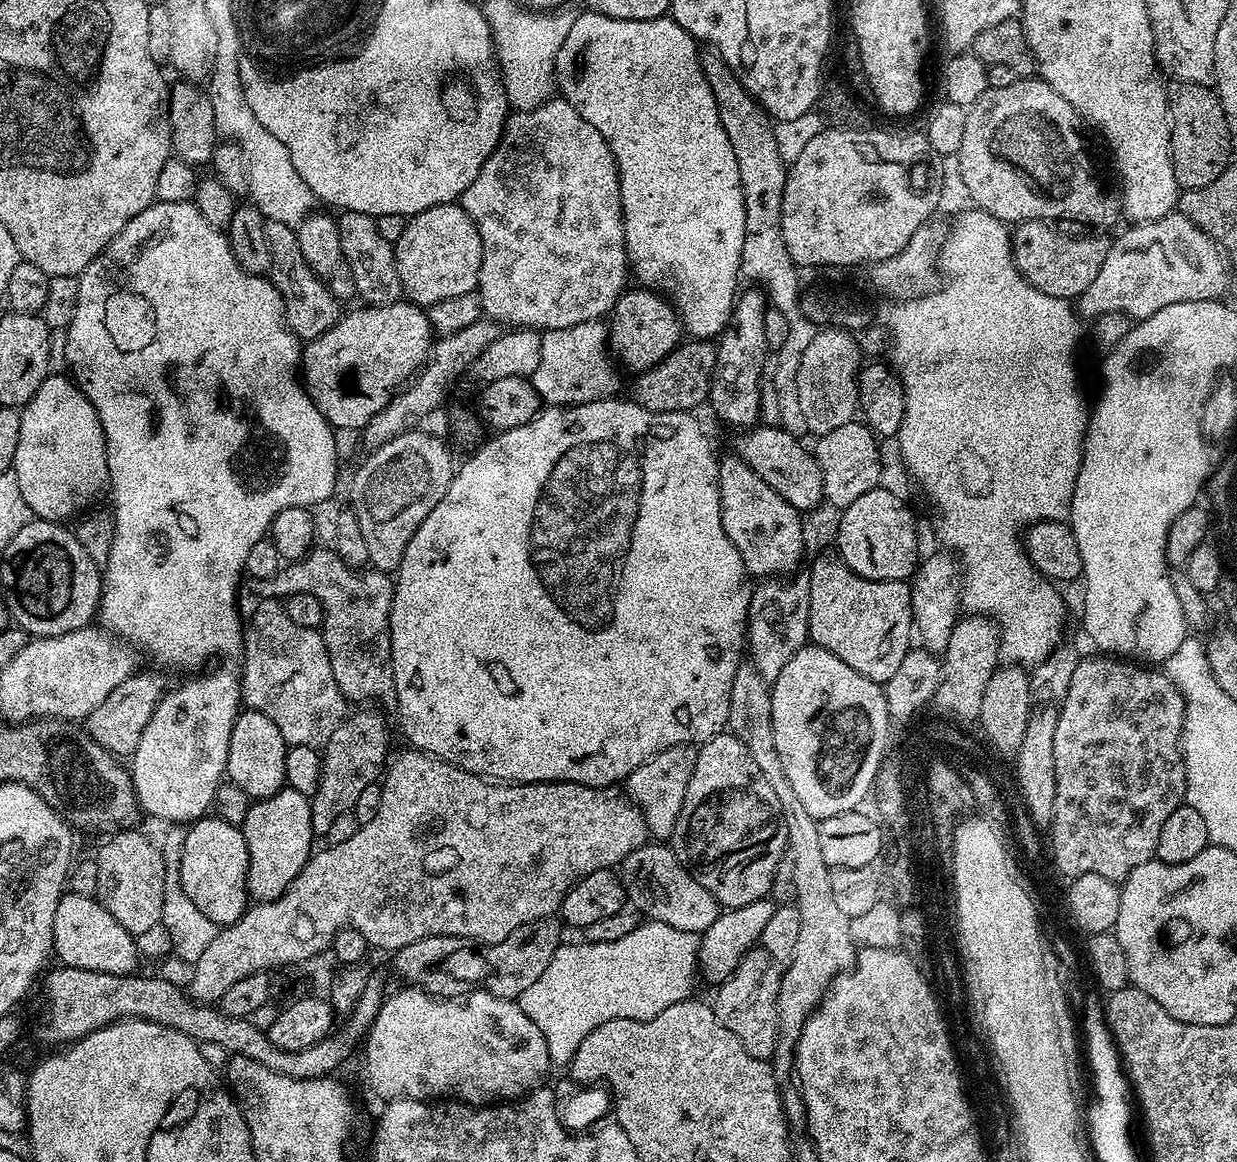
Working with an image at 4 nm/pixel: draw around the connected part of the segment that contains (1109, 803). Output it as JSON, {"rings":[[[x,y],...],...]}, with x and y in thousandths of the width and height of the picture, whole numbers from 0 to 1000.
{"rings":[[[885,563],[871,567],[868,583],[865,583],[865,594],[856,607],[854,614],[854,627],[852,628],[852,704],[849,713],[849,722],[854,727],[854,740],[860,756],[869,756],[875,752],[891,752],[903,759],[909,756],[920,745],[930,742],[935,736],[936,718],[939,718],[939,711],[943,704],[949,701],[957,688],[959,680],[959,666],[957,652],[954,649],[954,633],[957,627],[957,602],[949,587],[940,577],[934,578],[934,574],[922,573],[909,566],[900,566],[896,563]]]}

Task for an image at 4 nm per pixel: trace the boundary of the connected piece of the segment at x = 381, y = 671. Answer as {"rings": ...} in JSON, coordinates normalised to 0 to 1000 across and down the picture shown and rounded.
{"rings":[[[253,471],[243,482],[230,485],[225,494],[206,500],[203,503],[206,515],[226,516],[242,509],[254,511],[262,526],[260,546],[267,563],[267,577],[270,577],[270,587],[273,587],[279,603],[314,602],[320,591],[317,583],[317,546],[314,545],[320,510],[318,497],[313,492],[280,487],[271,472],[259,471]]]}

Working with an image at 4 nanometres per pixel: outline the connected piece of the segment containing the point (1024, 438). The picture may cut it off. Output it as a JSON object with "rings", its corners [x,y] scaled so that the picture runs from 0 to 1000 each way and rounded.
{"rings":[[[795,181],[779,182],[773,189],[770,201],[762,204],[758,214],[758,231],[763,233],[766,242],[761,251],[751,250],[745,255],[732,257],[721,269],[718,275],[718,286],[721,288],[720,316],[731,335],[731,359],[725,370],[723,381],[728,385],[728,392],[734,406],[744,416],[757,440],[757,461],[767,476],[774,479],[778,486],[776,522],[780,528],[798,531],[808,541],[808,567],[815,573],[837,573],[847,567],[858,557],[860,547],[860,533],[863,523],[857,514],[851,500],[843,497],[833,484],[828,474],[826,459],[841,448],[863,448],[867,442],[867,426],[871,415],[873,392],[876,389],[876,373],[880,371],[880,352],[876,352],[873,334],[870,331],[870,299],[873,296],[873,275],[871,266],[864,259],[842,253],[825,236],[825,231],[818,220],[816,196],[812,190],[804,188]]]}

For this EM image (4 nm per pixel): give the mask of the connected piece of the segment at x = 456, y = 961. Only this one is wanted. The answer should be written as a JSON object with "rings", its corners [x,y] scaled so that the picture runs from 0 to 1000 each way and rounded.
{"rings":[[[449,790],[432,792],[419,797],[419,800],[416,800],[416,804],[412,804],[412,807],[402,812],[390,814],[386,814],[381,809],[374,809],[369,806],[369,814],[365,818],[362,818],[362,823],[359,821],[359,824],[362,824],[362,833],[359,835],[361,845],[376,843],[378,849],[386,849],[386,842],[388,842],[389,847],[390,843],[399,840],[399,856],[404,857],[407,861],[417,861],[425,852],[425,849],[432,849],[432,845],[435,845],[438,835],[441,835],[441,831],[445,831],[445,824],[448,824],[448,821],[454,815],[453,799],[454,799],[454,793]]]}

